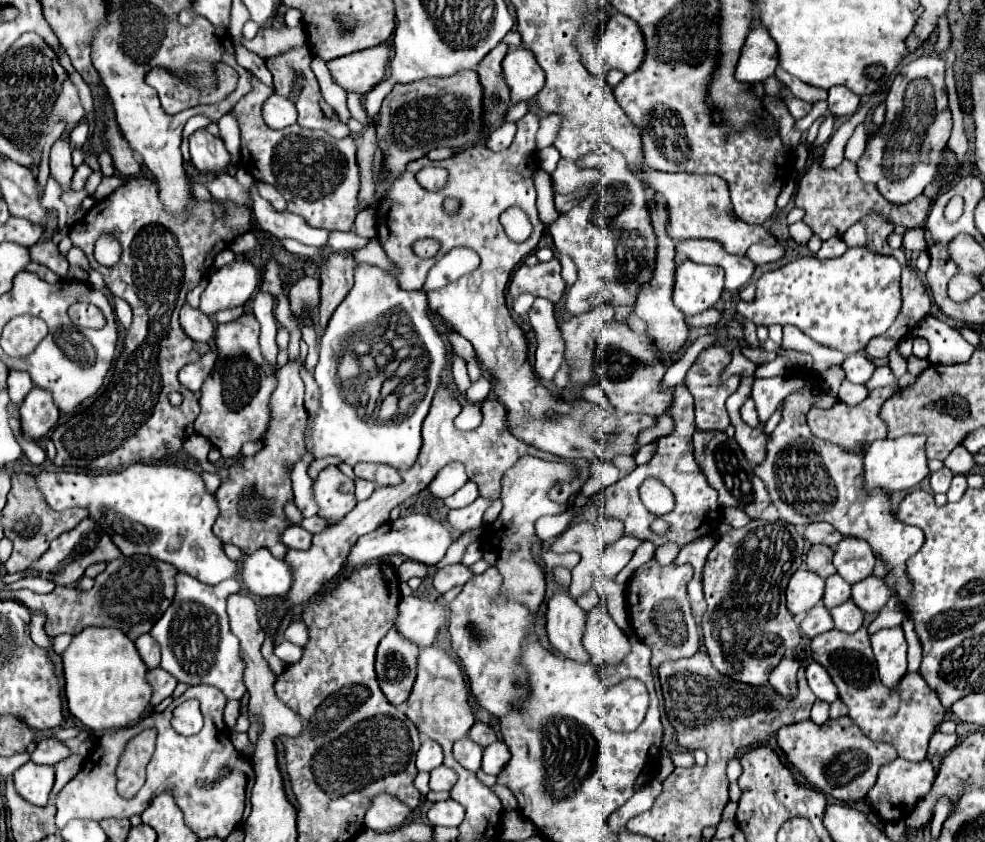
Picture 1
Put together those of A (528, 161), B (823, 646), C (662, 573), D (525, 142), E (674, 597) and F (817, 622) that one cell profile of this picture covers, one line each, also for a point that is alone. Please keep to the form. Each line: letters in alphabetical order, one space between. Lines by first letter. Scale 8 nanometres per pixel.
A D
B
C E
F

